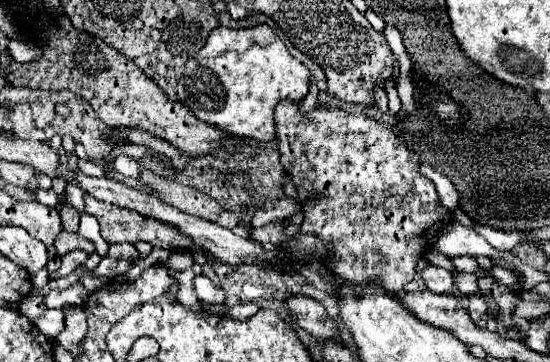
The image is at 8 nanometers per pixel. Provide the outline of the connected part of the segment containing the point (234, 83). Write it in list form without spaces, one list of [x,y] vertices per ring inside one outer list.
[[[266,23],[248,27],[248,29],[230,29],[230,27],[216,27],[210,31],[204,47],[200,49],[198,57],[186,63],[186,73],[178,83],[178,99],[186,105],[200,121],[206,121],[226,133],[232,133],[242,139],[254,139],[260,143],[274,139],[274,107],[282,99],[302,101],[308,93],[310,85],[310,71],[298,59],[294,59],[288,47],[278,39],[272,27]]]

